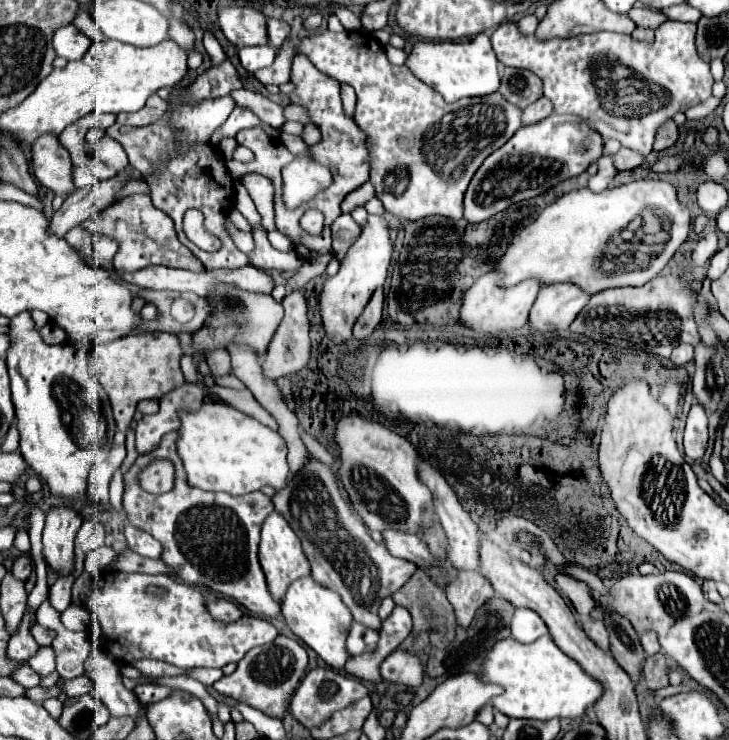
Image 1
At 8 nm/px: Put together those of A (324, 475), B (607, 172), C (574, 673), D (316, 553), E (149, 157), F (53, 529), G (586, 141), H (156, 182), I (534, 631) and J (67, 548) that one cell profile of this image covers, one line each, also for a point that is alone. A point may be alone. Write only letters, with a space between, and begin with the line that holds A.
A D
B
C
E H
F J
G
I

